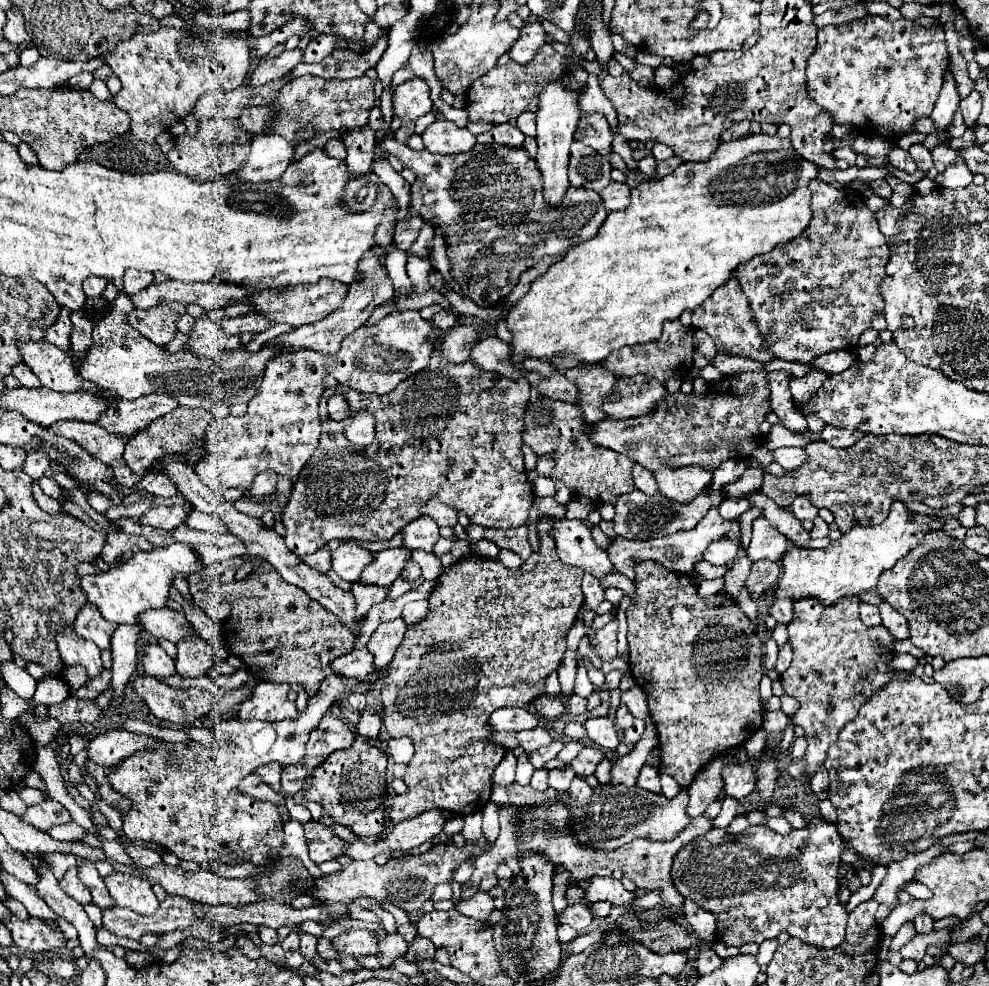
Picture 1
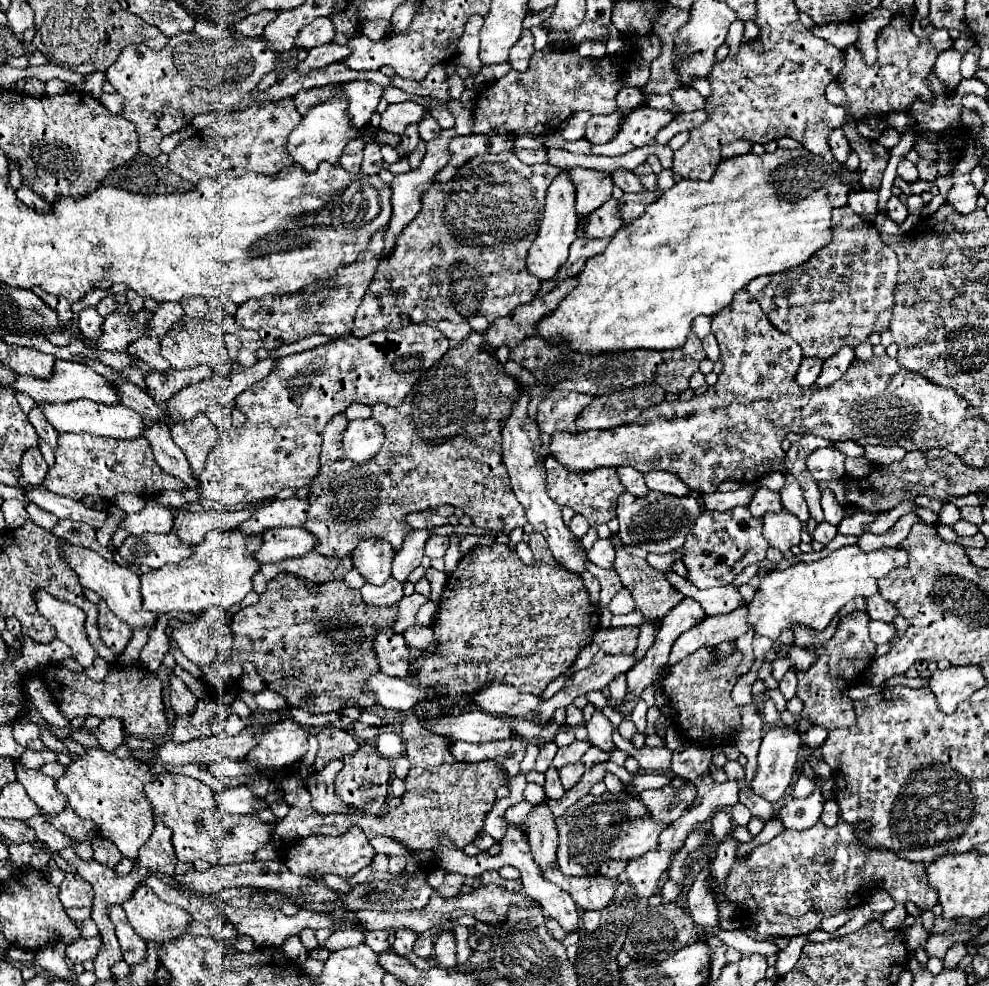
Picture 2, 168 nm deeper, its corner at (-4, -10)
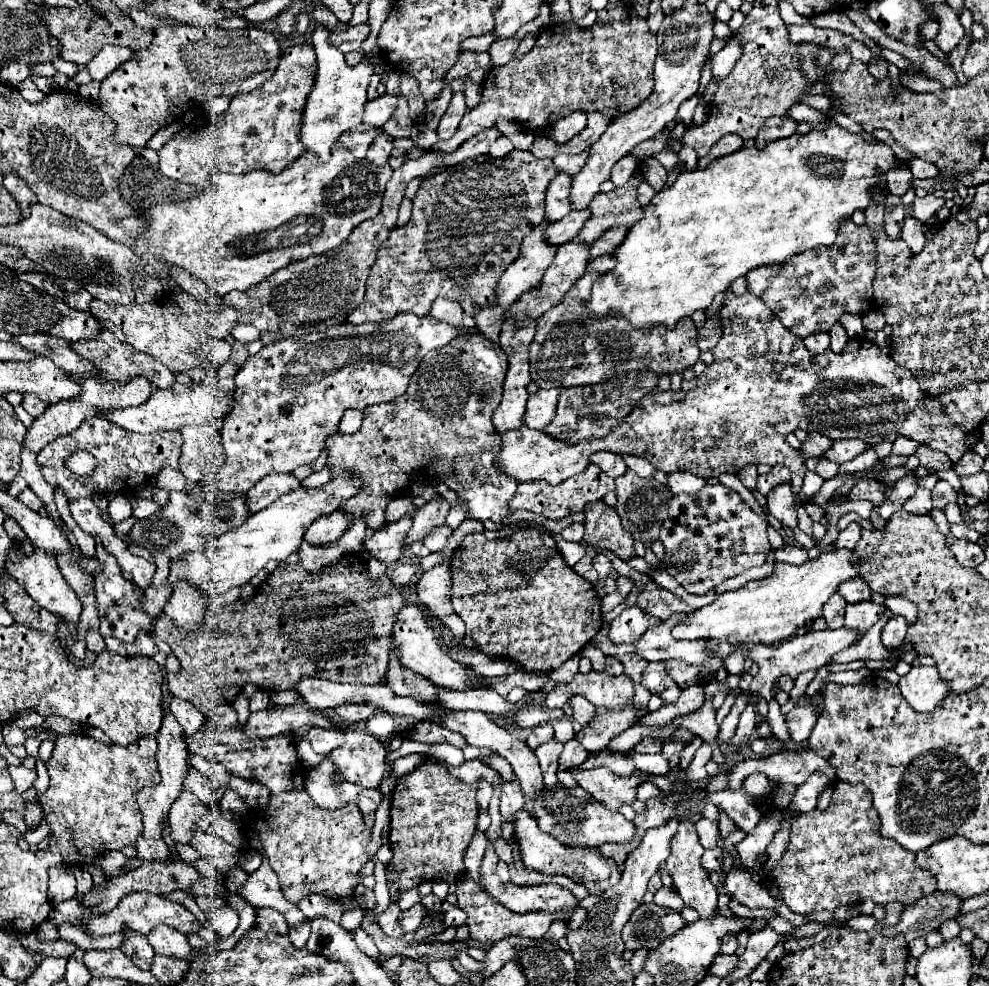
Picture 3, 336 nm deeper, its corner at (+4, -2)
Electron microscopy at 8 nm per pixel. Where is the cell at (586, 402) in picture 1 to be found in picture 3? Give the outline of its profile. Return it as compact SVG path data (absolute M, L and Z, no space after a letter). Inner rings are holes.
M540 389L538 393L530 395L524 413L524 425L530 429L544 429L556 411L556 401L558 389Z

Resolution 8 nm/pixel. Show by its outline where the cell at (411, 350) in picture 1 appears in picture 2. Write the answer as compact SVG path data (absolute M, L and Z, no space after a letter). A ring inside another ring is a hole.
M412 323L398 331L380 331L362 339L354 335L344 335L328 345L320 345L304 353L280 359L276 371L272 371L268 377L254 383L236 397L236 407L246 415L246 423L240 429L230 427L228 431L220 433L220 455L216 455L216 449L208 453L206 467L198 477L200 495L204 499L232 507L238 503L274 497L280 489L308 487L308 483L320 469L318 459L322 447L322 429L330 419L330 413L344 411L352 401L364 403L368 407L374 407L376 403L398 407L416 383L416 379L424 371L428 371L448 351L448 347L450 341L436 327Z

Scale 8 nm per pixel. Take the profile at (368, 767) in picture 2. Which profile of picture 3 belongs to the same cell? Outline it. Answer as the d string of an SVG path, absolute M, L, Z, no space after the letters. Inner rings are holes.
M346 731L346 743L330 753L346 781L364 787L378 787L386 773L386 747L366 731Z

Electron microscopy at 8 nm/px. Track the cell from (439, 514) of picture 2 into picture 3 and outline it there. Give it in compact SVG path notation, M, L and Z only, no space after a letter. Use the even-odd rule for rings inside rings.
M396 497L388 503L386 517L388 517L388 523L392 523L392 521L398 521L400 517L404 517L404 515L412 515L414 511L416 511L416 505L408 497Z

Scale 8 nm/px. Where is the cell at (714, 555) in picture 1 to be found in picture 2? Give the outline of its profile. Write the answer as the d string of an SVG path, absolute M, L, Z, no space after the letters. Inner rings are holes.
M734 507L732 511L702 511L686 535L684 565L688 567L688 581L698 589L728 585L750 563L758 563L766 557L768 543L762 535L762 519L754 519L746 507Z

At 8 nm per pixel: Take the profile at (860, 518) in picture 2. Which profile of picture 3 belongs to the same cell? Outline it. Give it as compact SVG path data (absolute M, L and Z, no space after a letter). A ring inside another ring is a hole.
M910 473L906 477L902 477L896 485L894 485L894 491L890 493L890 499L880 507L880 515L884 519L890 519L890 515L898 509L902 509L902 505L916 493L918 489L918 477L916 473Z

